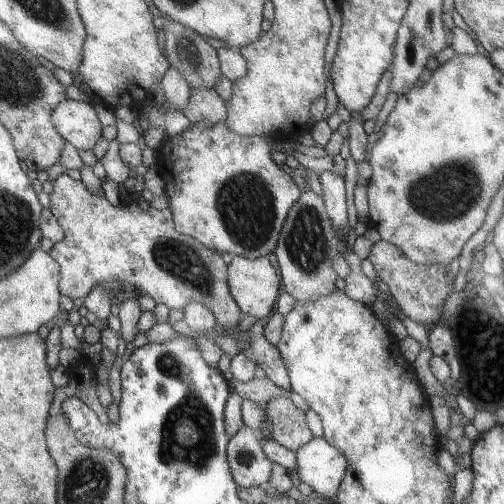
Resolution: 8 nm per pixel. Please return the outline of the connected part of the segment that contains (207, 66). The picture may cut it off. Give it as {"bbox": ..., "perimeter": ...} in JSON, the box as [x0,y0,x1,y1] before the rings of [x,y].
{"bbox":[164,16,220,89],"perimeter":[[[164,16],[166,22],[164,24],[165,33],[165,50],[168,54],[168,62],[170,68],[176,68],[184,74],[186,82],[191,88],[210,88],[214,89],[218,78],[220,78],[220,64],[218,64],[218,54],[216,50],[208,44],[206,36],[200,34],[191,27],[184,26],[183,23],[174,22],[172,18]]]}

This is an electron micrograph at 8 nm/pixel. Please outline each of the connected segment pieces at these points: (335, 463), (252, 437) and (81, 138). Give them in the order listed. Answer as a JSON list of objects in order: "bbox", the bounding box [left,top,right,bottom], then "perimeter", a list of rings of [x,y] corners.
[{"bbox":[295,436,348,498],"perimeter":[[[314,436],[310,442],[296,450],[296,462],[298,462],[298,471],[295,475],[297,481],[306,482],[313,488],[315,494],[320,496],[326,498],[337,496],[344,474],[347,472],[348,459],[336,446],[332,446],[324,437]]]},{"bbox":[227,426,273,488],"perimeter":[[[242,426],[231,436],[230,444],[227,445],[227,457],[230,459],[231,471],[239,488],[260,487],[271,479],[273,462],[263,449],[261,434],[250,426]]]},{"bbox":[54,99,102,150],"perimeter":[[[64,99],[54,110],[55,128],[78,150],[92,150],[100,138],[102,124],[92,103]]]}]

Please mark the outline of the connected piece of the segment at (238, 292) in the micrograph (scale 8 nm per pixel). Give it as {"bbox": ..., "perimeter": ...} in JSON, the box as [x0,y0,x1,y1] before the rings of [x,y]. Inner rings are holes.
{"bbox":[227,255,282,319],"perimeter":[[[235,255],[231,265],[227,267],[227,276],[232,298],[238,303],[243,317],[254,316],[254,318],[260,319],[272,312],[282,282],[280,282],[280,276],[278,276],[276,268],[270,264],[268,257],[247,259]]]}

